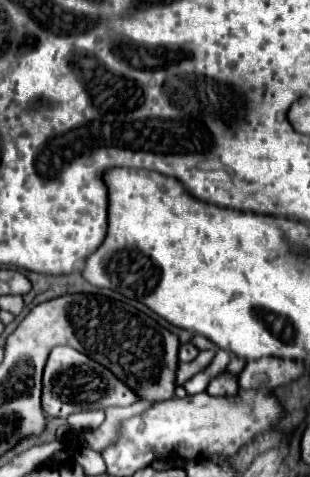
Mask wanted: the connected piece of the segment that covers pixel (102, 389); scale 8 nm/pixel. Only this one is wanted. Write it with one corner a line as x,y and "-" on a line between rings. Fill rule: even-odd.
70,346
52,348
46,368
44,368
44,388
42,388
42,408
52,418
66,418
78,410
92,408
110,408
110,406
128,406
136,402
138,396
126,388
112,372
102,368
98,362
90,360
82,352

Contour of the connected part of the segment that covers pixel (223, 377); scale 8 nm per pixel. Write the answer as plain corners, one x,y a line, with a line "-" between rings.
220,374
214,380
210,380
208,390
210,396
224,396
224,398
234,398
238,394
238,384
236,384
236,376
230,374

